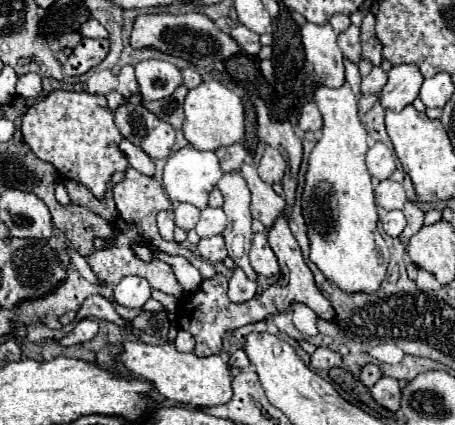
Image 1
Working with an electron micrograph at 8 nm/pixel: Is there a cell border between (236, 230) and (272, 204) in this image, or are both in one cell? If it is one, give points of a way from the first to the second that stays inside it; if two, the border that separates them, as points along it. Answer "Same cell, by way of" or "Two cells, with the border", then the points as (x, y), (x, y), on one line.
Two cells, with the border (239, 171), (240, 174), (245, 178), (245, 183), (248, 183), (248, 188), (251, 192), (250, 210), (253, 218)

